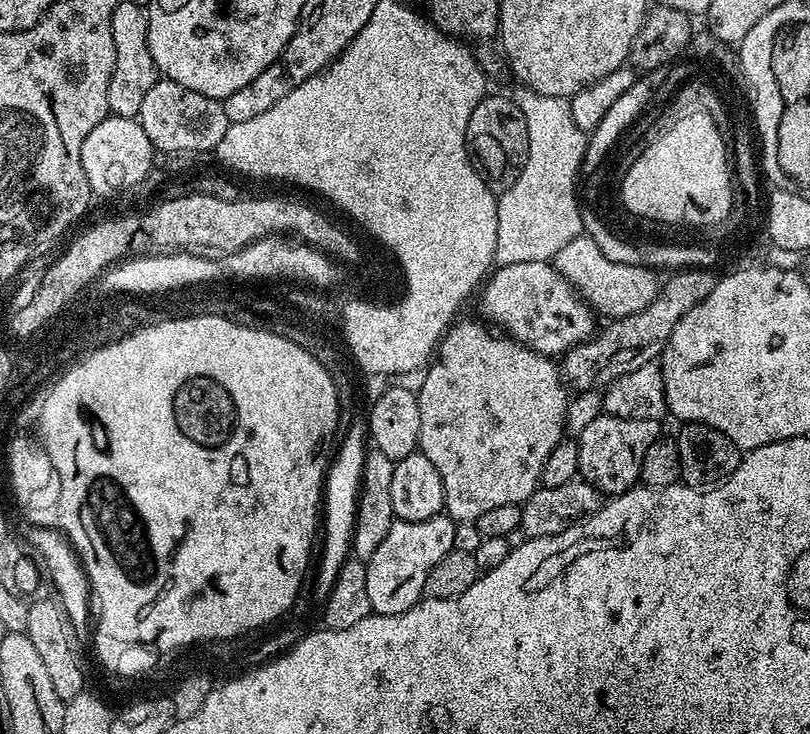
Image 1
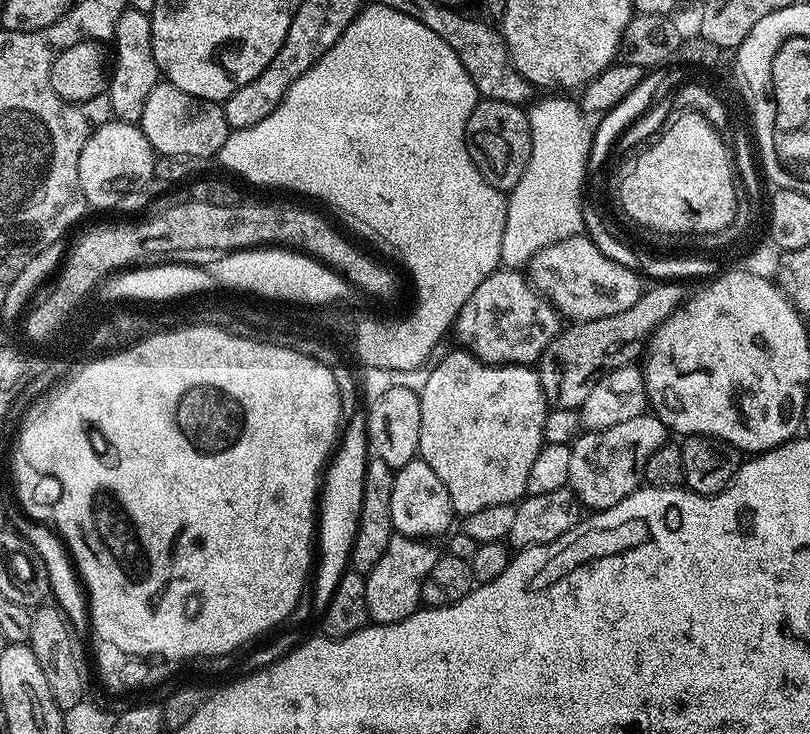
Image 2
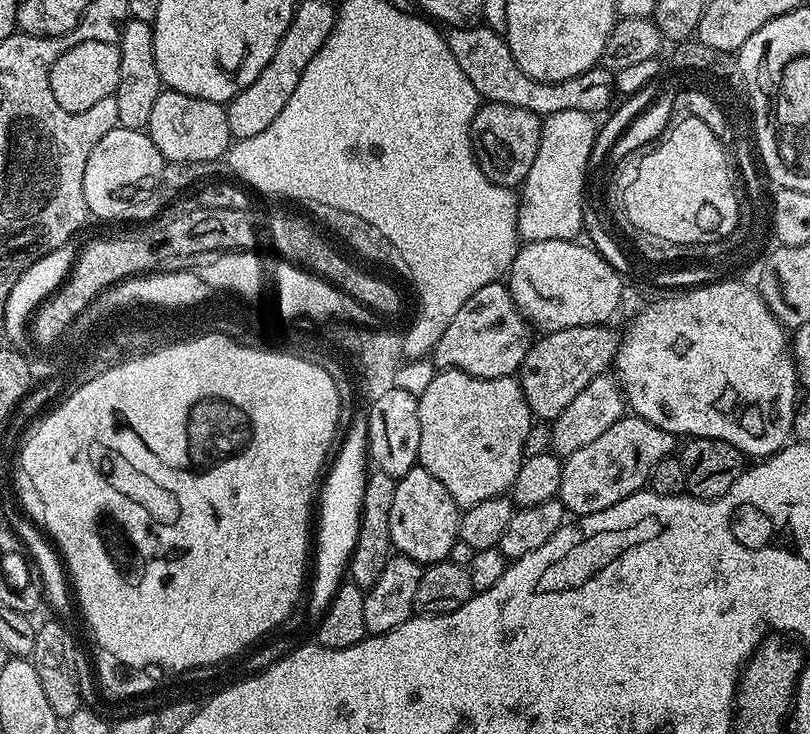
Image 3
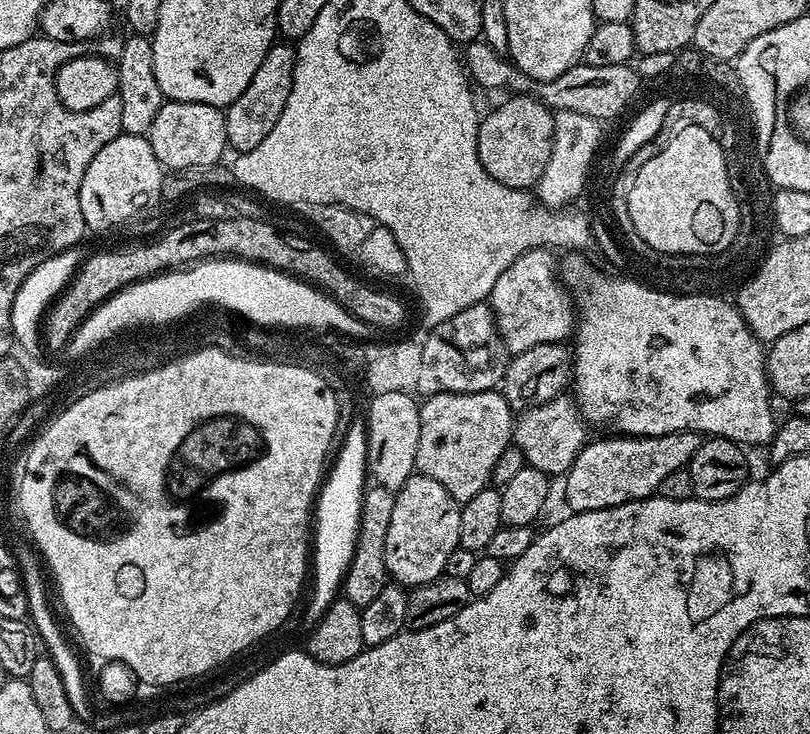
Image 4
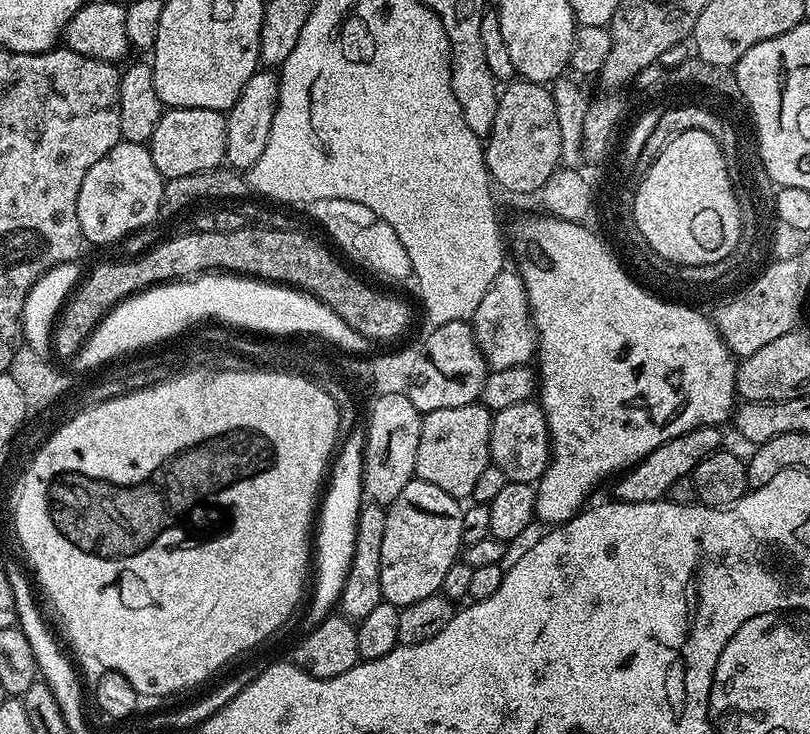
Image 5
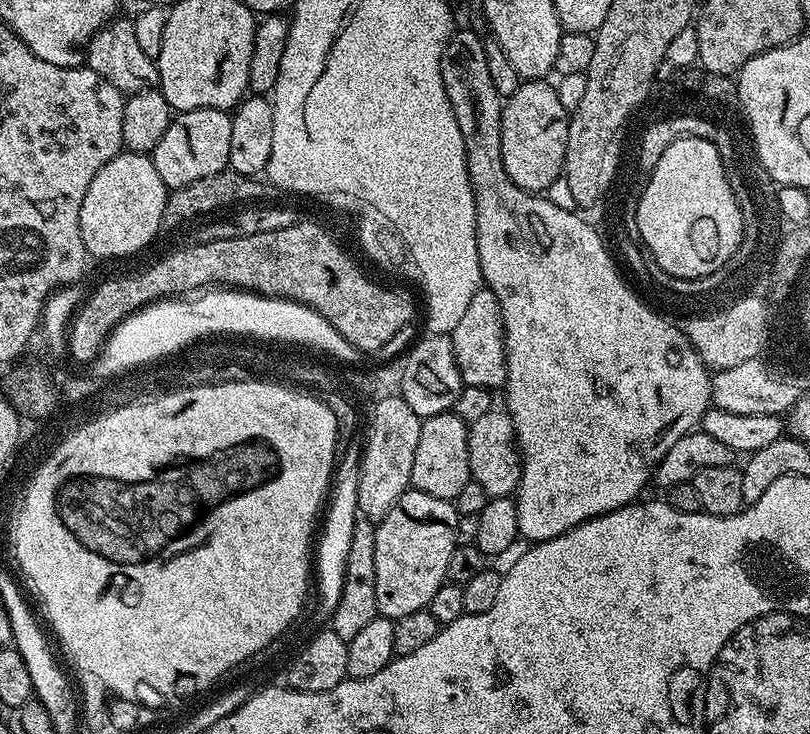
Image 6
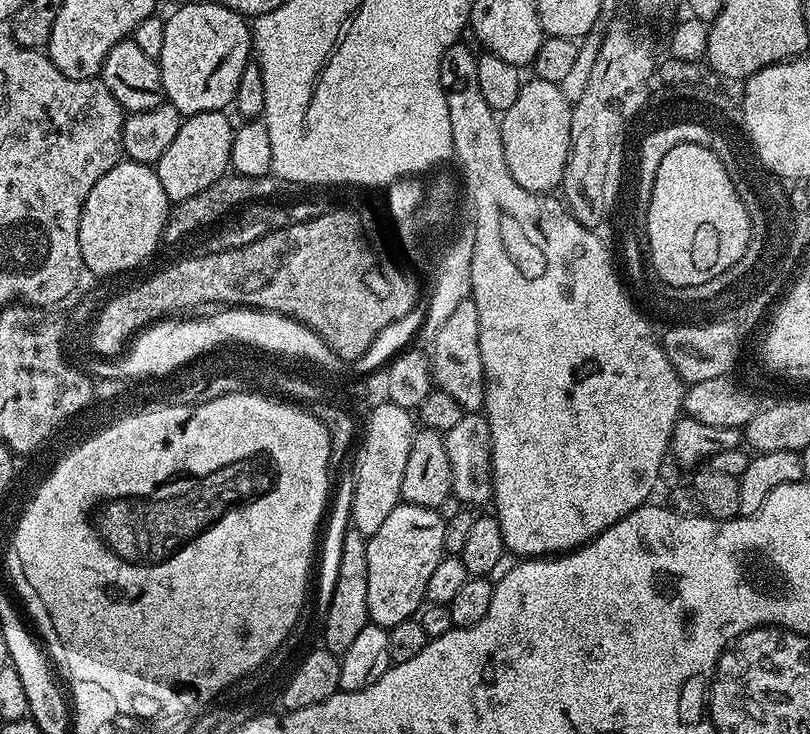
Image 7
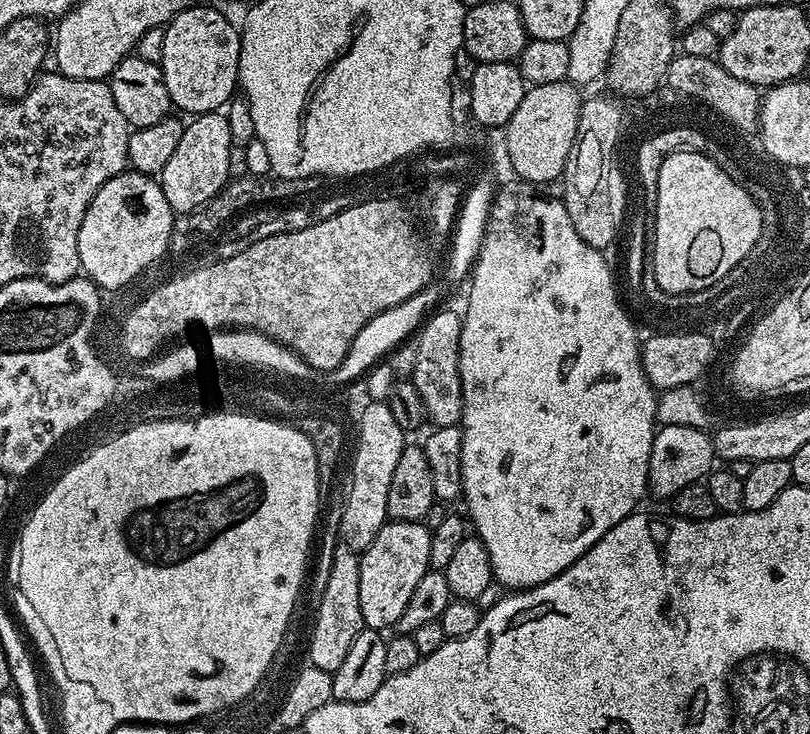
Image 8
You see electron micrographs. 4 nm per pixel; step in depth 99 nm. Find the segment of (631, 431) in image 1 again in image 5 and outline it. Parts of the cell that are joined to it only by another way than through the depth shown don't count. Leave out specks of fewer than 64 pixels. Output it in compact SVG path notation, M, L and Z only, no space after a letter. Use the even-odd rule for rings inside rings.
M707 424L701 428L690 430L686 434L678 434L678 438L670 438L670 442L660 444L644 460L639 460L633 468L629 468L615 481L615 499L621 504L637 504L659 500L665 495L676 478L691 476L692 472L702 462L702 458L710 458L710 454L721 451L724 436L719 427Z

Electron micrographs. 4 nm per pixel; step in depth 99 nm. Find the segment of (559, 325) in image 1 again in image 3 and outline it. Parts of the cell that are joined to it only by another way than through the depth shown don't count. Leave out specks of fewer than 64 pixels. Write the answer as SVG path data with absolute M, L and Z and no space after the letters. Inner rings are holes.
M497 282L482 286L466 301L466 306L454 314L442 338L438 338L431 351L437 369L457 368L478 378L516 376L530 347L529 329L516 308L514 298L508 293L507 283ZM525 328L525 329L524 329Z

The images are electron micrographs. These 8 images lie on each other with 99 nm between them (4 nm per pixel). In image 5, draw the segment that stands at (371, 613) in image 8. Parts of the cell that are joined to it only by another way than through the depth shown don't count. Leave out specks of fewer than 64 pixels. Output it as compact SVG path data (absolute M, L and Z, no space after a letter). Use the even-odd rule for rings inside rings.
M412 479L406 482L402 494L387 505L386 531L382 533L382 594L383 603L392 604L395 608L405 608L422 598L430 598L440 592L442 578L450 571L450 566L457 563L462 552L462 514L461 501L455 500L446 490L430 486L425 480Z

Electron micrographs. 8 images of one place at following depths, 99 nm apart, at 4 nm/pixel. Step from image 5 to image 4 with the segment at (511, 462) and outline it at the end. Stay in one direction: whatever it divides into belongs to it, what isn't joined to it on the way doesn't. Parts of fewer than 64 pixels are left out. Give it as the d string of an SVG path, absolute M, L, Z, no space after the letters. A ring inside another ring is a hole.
M571 395L555 396L542 406L523 409L512 425L512 444L522 450L525 465L542 470L549 478L560 478L590 439L589 425Z

